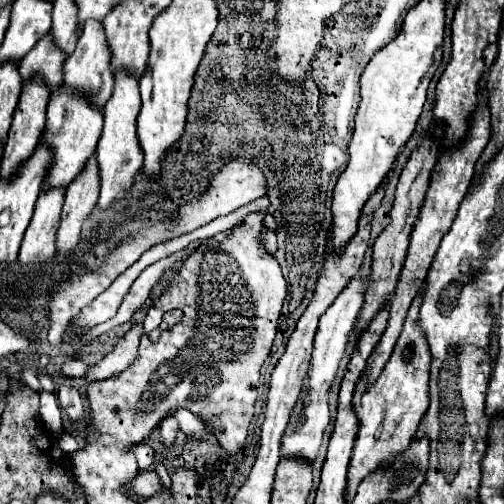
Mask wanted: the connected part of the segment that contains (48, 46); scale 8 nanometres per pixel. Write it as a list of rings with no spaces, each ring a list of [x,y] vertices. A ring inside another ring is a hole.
[[[48,33],[34,45],[32,53],[28,53],[24,61],[20,61],[20,75],[24,81],[34,75],[40,75],[54,89],[62,81],[64,61],[66,53],[54,45],[52,33]]]

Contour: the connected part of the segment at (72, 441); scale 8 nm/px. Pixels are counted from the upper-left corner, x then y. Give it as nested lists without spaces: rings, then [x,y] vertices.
[[[62,433],[58,437],[57,443],[65,454],[70,454],[80,448],[76,438],[66,433]]]

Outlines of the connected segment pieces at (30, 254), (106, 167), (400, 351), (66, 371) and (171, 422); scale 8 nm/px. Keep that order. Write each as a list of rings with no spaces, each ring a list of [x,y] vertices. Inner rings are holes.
[[[66,189],[42,191],[32,221],[24,233],[18,261],[20,265],[42,265],[48,263],[56,251],[56,231],[60,225],[60,211],[64,205]]]
[[[120,69],[116,73],[112,97],[108,99],[108,105],[104,105],[104,131],[96,147],[96,155],[100,163],[100,199],[98,199],[100,209],[108,209],[114,201],[122,199],[128,193],[134,175],[142,167],[144,153],[140,149],[140,141],[136,133],[138,111],[140,111],[138,81],[130,69]]]
[[[424,285],[420,287],[418,295],[414,297],[414,301],[408,309],[408,317],[406,317],[402,335],[392,351],[388,365],[384,367],[384,373],[380,373],[380,377],[372,383],[368,383],[362,375],[360,381],[356,383],[354,411],[356,411],[356,417],[360,419],[360,431],[354,441],[352,461],[348,467],[348,489],[346,489],[348,503],[352,501],[360,481],[368,473],[372,473],[372,469],[380,467],[386,459],[402,453],[410,445],[410,441],[418,429],[418,421],[422,419],[422,415],[426,413],[426,409],[430,405],[428,381],[430,381],[430,359],[432,357],[428,353],[426,333],[418,325],[418,311],[420,311],[422,299],[424,299]]]
[[[70,359],[70,361],[60,365],[60,373],[66,377],[80,377],[82,373],[86,373],[86,369],[88,367],[80,359]]]
[[[166,417],[162,423],[160,423],[160,443],[168,449],[174,445],[176,441],[176,435],[178,435],[180,427],[178,427],[178,421],[174,417]]]

